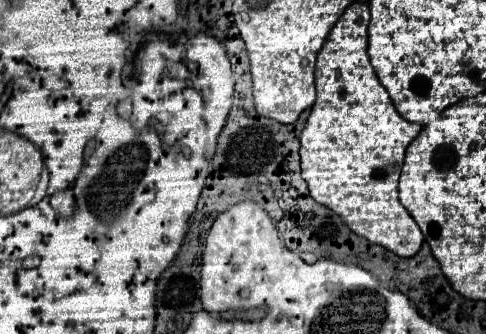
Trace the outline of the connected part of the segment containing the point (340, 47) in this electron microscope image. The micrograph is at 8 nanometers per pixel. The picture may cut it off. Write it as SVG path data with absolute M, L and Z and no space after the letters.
M353 2L333 26L317 56L317 100L301 132L301 176L309 186L311 198L341 216L355 234L395 252L397 256L409 258L421 248L423 234L409 212L401 206L397 198L397 182L403 154L411 140L421 132L421 126L399 116L387 90L377 80L367 52L368 25L369 6L365 2Z

